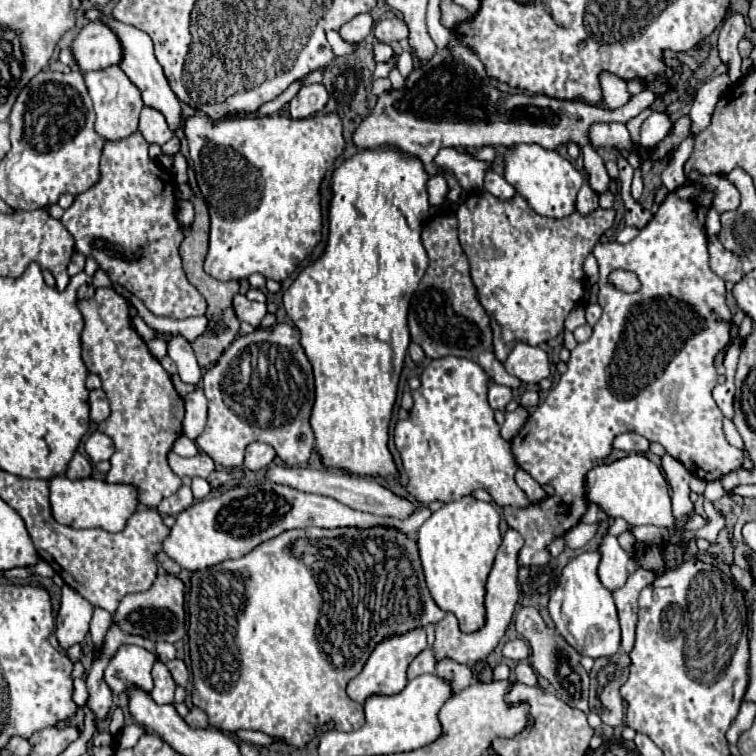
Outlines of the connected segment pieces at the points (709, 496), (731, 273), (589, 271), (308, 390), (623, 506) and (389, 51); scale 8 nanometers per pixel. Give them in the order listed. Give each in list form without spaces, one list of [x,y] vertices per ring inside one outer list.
[[[714,480],[714,482],[708,482],[708,486],[706,486],[706,492],[703,493],[704,498],[712,503],[720,499],[726,492],[722,487],[722,484],[718,482],[718,480]]]
[[[712,236],[708,240],[708,250],[710,250],[710,268],[724,278],[726,282],[740,282],[742,280],[742,264],[738,260],[738,256],[734,256],[734,252],[728,252],[720,240],[716,236]]]
[[[590,254],[584,262],[584,272],[586,272],[586,278],[588,278],[588,284],[594,286],[598,282],[598,262],[596,258]]]
[[[276,324],[274,328],[258,328],[248,336],[236,338],[228,350],[204,374],[204,394],[208,400],[208,424],[196,438],[196,444],[216,464],[224,468],[238,468],[244,460],[244,450],[250,442],[266,442],[288,464],[304,464],[314,448],[314,432],[310,426],[310,412],[314,406],[314,376],[312,366],[300,346],[300,332],[290,324]]]
[[[628,454],[612,464],[596,466],[586,476],[586,498],[600,504],[612,518],[624,518],[632,526],[674,526],[670,488],[662,470],[644,454]]]
[[[382,42],[376,43],[373,47],[373,53],[375,62],[385,62],[394,55],[392,47]]]

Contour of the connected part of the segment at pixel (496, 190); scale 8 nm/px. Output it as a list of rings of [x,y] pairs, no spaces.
[[[486,170],[484,188],[486,188],[490,194],[498,196],[498,198],[510,198],[510,196],[514,196],[514,192],[516,192],[502,176],[500,176],[498,172],[494,172],[494,170]]]

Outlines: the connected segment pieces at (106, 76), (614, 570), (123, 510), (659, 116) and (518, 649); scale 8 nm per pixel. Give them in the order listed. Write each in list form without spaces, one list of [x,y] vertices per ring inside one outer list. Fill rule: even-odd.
[[[108,66],[96,72],[84,74],[90,98],[94,102],[96,112],[96,132],[106,140],[122,140],[138,130],[138,116],[142,110],[142,98],[138,96],[138,88],[126,80],[126,74],[118,66]]]
[[[612,534],[604,536],[604,542],[602,542],[602,546],[598,550],[602,554],[598,576],[600,576],[602,584],[612,592],[622,588],[626,584],[628,576],[640,568],[638,558],[634,554],[628,554],[618,544],[616,536],[612,536]]]
[[[54,476],[50,480],[50,502],[52,516],[72,528],[102,528],[108,532],[122,532],[128,518],[138,508],[138,488],[132,484],[110,484],[102,478],[80,478],[70,480],[66,476]]]
[[[652,112],[640,130],[640,144],[644,148],[654,148],[670,130],[670,118],[664,112]]]
[[[516,638],[516,640],[510,640],[506,642],[504,646],[504,656],[510,658],[510,660],[526,660],[528,658],[528,644],[522,640],[522,638]]]

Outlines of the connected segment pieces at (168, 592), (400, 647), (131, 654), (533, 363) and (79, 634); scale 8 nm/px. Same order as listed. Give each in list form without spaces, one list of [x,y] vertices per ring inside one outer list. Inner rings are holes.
[[[160,572],[150,590],[138,592],[138,594],[126,594],[112,616],[124,634],[142,636],[142,638],[148,638],[152,642],[164,640],[164,642],[174,644],[176,640],[180,640],[186,634],[184,584],[180,578],[170,576],[166,572]]]
[[[414,628],[414,630],[408,630],[406,634],[394,634],[394,636],[388,636],[384,638],[380,644],[376,644],[376,648],[372,650],[372,654],[368,656],[362,672],[352,678],[348,682],[348,696],[356,702],[364,702],[368,696],[374,696],[374,694],[386,694],[386,696],[392,696],[392,694],[398,694],[402,692],[402,688],[406,686],[406,668],[408,664],[426,648],[426,630],[424,628]]]
[[[124,644],[116,650],[104,670],[104,682],[112,692],[126,692],[126,684],[138,684],[142,690],[150,692],[152,688],[152,664],[156,656],[146,648]]]
[[[516,344],[510,356],[504,362],[508,374],[516,376],[524,384],[536,384],[542,378],[548,378],[550,374],[550,362],[548,354],[538,346],[528,344]]]
[[[62,586],[62,604],[56,618],[56,638],[60,648],[68,650],[80,644],[88,634],[88,624],[92,618],[92,604],[82,598],[70,586]]]

